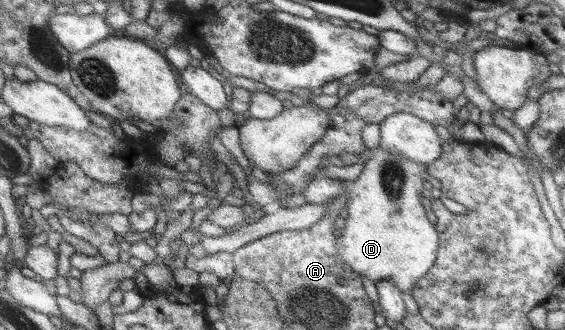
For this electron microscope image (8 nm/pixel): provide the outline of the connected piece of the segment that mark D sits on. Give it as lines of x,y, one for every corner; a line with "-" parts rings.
377,147
373,150
371,158
367,163
365,163
365,167
361,171
359,177
351,182
348,181
348,199
346,202
346,209
349,213
347,218
345,218
345,227
342,228
342,234
340,237
337,237
336,240
336,253
339,255
340,260
344,262
353,272
361,276
365,276
365,278
369,278
369,280
373,280
373,282
377,283
380,280
388,280
391,284
394,284
401,292
405,292
405,294
412,294
412,288
419,282
419,279
432,267
434,260
436,259
436,252
439,248
439,233
436,229
436,226
433,226
431,222
427,219
427,203
422,198
423,182
428,180
428,171
427,166
423,164
417,164
412,160
407,160
400,156
400,154
387,154
382,148

